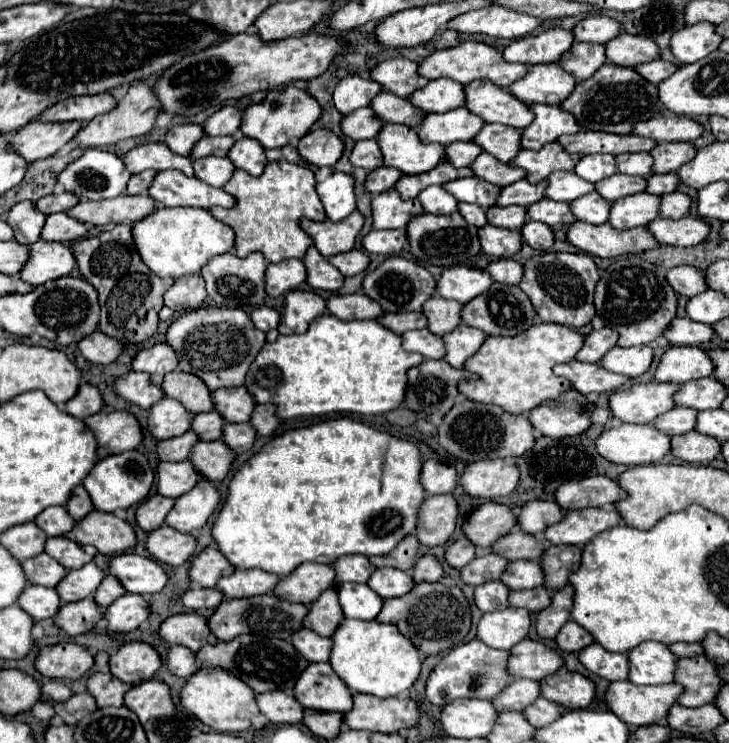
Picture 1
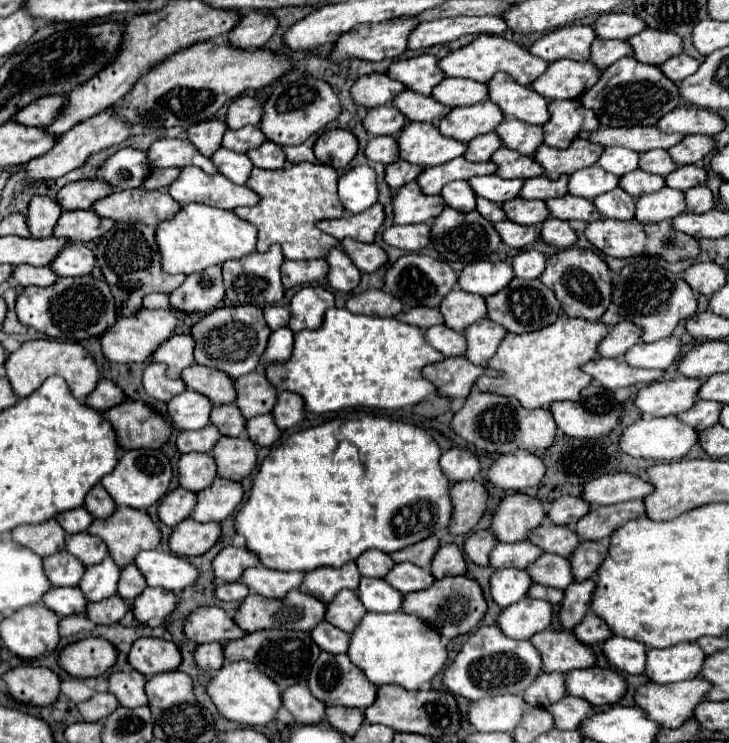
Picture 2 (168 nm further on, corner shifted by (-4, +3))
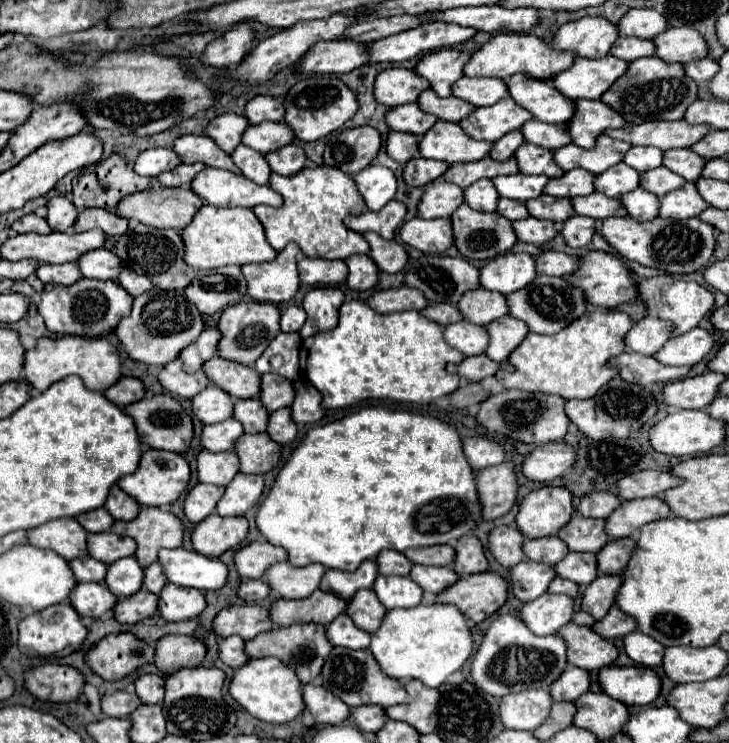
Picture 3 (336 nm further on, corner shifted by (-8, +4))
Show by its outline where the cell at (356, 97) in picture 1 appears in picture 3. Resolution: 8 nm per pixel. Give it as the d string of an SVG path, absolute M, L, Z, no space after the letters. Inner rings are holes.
M385 69L375 79L375 101L387 107L397 107L403 103L415 103L417 95L429 87L429 81L417 77L409 69Z

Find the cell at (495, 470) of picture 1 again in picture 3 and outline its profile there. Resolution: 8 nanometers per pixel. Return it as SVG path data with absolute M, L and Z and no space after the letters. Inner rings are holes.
M545 443L537 445L529 455L525 455L521 473L529 481L549 483L563 475L575 461L575 451L565 443Z

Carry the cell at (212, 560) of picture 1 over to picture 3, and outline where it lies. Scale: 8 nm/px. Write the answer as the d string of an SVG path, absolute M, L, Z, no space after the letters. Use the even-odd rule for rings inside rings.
M251 543L241 547L233 555L233 561L241 579L261 579L269 565L285 561L285 553L271 543Z

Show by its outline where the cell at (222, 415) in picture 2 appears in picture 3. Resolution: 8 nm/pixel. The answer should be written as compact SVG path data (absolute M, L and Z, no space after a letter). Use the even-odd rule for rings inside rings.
M237 399L233 419L237 419L243 425L245 433L263 433L267 429L269 413L257 399Z

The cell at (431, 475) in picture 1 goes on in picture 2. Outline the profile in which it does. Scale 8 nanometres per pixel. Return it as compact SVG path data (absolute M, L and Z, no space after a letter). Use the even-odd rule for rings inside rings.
M465 448L445 450L443 456L441 456L441 466L443 466L443 472L449 476L451 482L471 480L481 470L477 456L471 454L469 450L465 450Z

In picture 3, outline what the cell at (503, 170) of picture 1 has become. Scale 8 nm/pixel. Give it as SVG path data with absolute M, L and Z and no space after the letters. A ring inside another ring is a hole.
M523 143L513 157L517 159L519 173L523 175L547 175L547 177L559 177L563 171L553 163L553 151L547 151L543 147Z

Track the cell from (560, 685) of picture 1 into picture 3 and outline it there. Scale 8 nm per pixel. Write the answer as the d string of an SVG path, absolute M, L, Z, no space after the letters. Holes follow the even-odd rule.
M603 667L597 681L609 697L625 705L647 705L661 691L659 677L647 667Z

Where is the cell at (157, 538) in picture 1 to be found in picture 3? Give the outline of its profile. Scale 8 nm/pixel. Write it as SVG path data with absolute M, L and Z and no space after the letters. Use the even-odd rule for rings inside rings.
M211 513L199 521L191 533L191 545L197 553L219 557L223 551L239 545L247 537L249 523L245 517L219 517Z

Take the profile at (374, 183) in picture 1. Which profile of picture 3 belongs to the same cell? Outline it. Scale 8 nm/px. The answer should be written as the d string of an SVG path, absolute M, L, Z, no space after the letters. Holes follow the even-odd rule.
M415 155L411 161L405 163L403 179L411 187L421 187L421 185L427 185L433 179L441 177L447 171L447 167L449 165L443 161L431 161L431 159L423 159L423 157Z

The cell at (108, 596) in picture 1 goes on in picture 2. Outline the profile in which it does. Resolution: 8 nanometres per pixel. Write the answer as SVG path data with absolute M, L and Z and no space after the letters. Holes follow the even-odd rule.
M135 564L125 566L125 568L121 570L119 592L117 592L121 598L125 598L127 602L133 602L145 588L147 588L147 582L145 582L141 570L139 570Z

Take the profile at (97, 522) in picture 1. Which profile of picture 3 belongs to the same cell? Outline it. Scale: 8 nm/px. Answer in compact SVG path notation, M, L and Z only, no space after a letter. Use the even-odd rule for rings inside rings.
M141 507L133 521L115 521L111 527L117 535L129 535L137 543L135 559L145 569L157 561L157 551L163 547L181 547L183 525L181 521L161 507Z

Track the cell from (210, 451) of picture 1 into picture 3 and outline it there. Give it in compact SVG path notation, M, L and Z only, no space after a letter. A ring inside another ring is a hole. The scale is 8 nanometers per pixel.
M267 433L241 435L235 441L235 453L239 457L241 473L263 475L271 471L279 461L279 451L281 451L281 445L271 441Z

